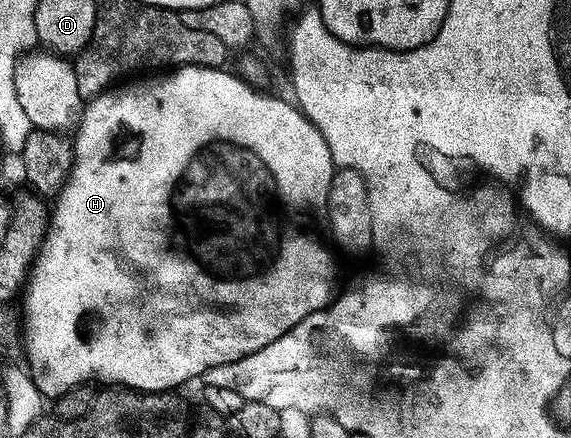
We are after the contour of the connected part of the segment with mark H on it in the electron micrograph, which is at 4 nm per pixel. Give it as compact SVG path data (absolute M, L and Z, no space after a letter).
M178 67L178 68L175 68L175 69L172 69L172 70L169 70L169 71L168 71L168 72L167 72L167 74L165 74L165 75L168 75L168 76L166 76L166 77L165 77L165 79L148 79L148 78L152 78L152 77L144 77L144 78L141 78L141 79L144 79L144 80L142 80L142 81L141 81L141 83L128 83L128 84L126 84L126 85L125 85L125 87L120 87L120 86L121 86L121 85L116 85L116 86L113 86L113 87L112 87L112 88L111 88L111 89L109 89L109 90L106 90L106 91L104 91L104 92L102 92L102 94L100 94L100 95L98 95L98 96L96 96L96 98L95 98L95 99L90 99L90 100L87 100L87 103L86 103L86 106L85 106L85 107L84 107L84 108L83 108L83 111L82 111L82 114L81 114L81 116L80 116L80 122L79 122L79 124L78 124L78 126L77 126L77 127L76 127L76 128L75 128L75 131L74 131L74 136L75 136L75 135L76 135L76 139L75 139L75 138L74 138L74 150L73 150L73 152L72 152L72 172L71 172L71 173L70 173L70 177L69 177L69 178L68 178L68 184L67 184L67 185L65 185L65 187L64 187L64 188L63 188L63 190L61 190L61 191L60 191L60 194L59 194L59 195L58 195L58 196L57 196L57 197L56 197L56 198L55 198L55 201L54 201L54 203L56 203L56 208L55 208L55 207L54 207L54 206L53 206L53 207L52 207L52 208L51 208L51 211L50 211L50 222L49 222L49 224L48 224L48 230L47 230L47 231L45 231L45 232L44 232L44 241L43 241L43 243L41 243L41 245L40 245L40 254L39 254L39 255L37 255L37 257L36 257L36 261L35 261L35 264L34 264L34 266L33 266L33 268L32 268L32 270L31 270L31 272L30 272L30 278L29 278L29 279L28 279L28 280L27 280L27 283L26 283L26 286L25 286L25 287L24 287L24 288L23 288L23 291L22 291L22 300L23 300L23 299L24 299L24 311L23 311L23 307L22 307L22 342L23 342L23 344L24 344L24 349L25 349L25 352L26 352L26 367L27 367L27 370L28 370L28 371L29 371L29 372L30 372L30 374L31 374L31 376L32 376L32 379L33 379L33 380L34 380L34 381L35 381L35 383L36 383L36 388L38 388L38 390L40 390L40 394L41 394L41 395L43 395L43 396L45 396L45 397L51 397L51 395L64 395L64 394L66 394L66 393L67 393L67 391L68 391L68 390L70 390L70 389L71 389L71 387L76 387L76 386L78 386L78 385L79 385L79 383L88 383L88 382L90 382L90 381L91 381L91 379L100 379L100 378L104 378L104 379L105 379L105 381L106 381L106 382L108 382L108 383L105 383L105 384L108 384L108 385L119 385L119 386L121 386L121 387L123 387L123 388L125 388L125 389L131 389L131 390L134 390L134 391L143 391L143 392L145 392L145 393L168 393L168 392L171 392L171 391L172 391L172 390L173 390L173 389L180 389L180 388L176 388L176 387L180 387L180 386L182 386L182 385L183 385L183 383L188 383L188 382L190 382L190 381L191 381L191 379L197 379L197 380L199 380L199 379L200 379L200 378L201 378L201 377L202 377L202 376L203 376L203 375L205 375L205 373L207 373L207 371L209 371L209 370L210 370L210 369L214 369L214 365L226 365L226 364L227 364L227 363L229 363L229 362L230 362L230 361L238 361L238 360L239 360L239 359L241 359L241 358L242 358L242 357L246 357L246 356L247 356L247 355L249 355L249 354L250 354L250 353L258 353L258 349L262 349L262 348L263 348L263 347L265 347L265 346L266 346L266 345L270 345L270 341L278 341L278 337L282 337L282 333L286 333L286 332L287 332L287 331L289 331L289 330L290 330L290 329L294 329L294 325L298 325L298 321L302 321L302 320L303 320L303 319L305 319L305 318L306 318L306 317L310 317L310 313L318 313L318 312L319 312L319 311L321 311L321 309L323 309L323 307L327 307L327 306L328 306L328 304L329 304L329 303L331 303L331 302L332 302L332 300L333 300L333 298L334 298L334 290L333 290L333 291L332 291L332 282L334 282L334 281L335 281L335 279L336 279L336 267L335 267L335 265L334 265L334 264L332 264L332 255L333 255L333 252L332 252L332 251L331 251L331 250L329 250L329 251L330 251L330 252L328 252L328 251L327 251L327 249L326 249L326 248L324 248L324 247L323 247L323 245L322 245L322 244L320 244L320 243L319 243L319 241L318 241L318 240L316 240L316 239L307 239L307 237L306 237L306 236L304 236L304 235L300 235L300 236L298 236L298 237L297 237L297 239L296 239L296 240L294 240L294 241L293 241L293 243L292 243L292 244L290 244L290 245L289 245L289 247L288 247L288 207L289 207L289 209L290 209L290 210L292 210L292 211L308 211L308 210L312 210L312 211L316 211L316 210L318 210L318 209L319 209L319 207L320 207L320 210L321 210L321 209L324 209L324 208L327 208L327 205L328 205L328 190L329 190L329 189L330 189L330 181L331 181L331 180L332 180L332 173L333 173L333 170L334 170L334 164L333 164L333 162L332 162L332 154L331 154L331 153L330 153L330 149L329 149L329 148L328 148L328 146L327 146L327 145L326 145L326 141L325 141L325 140L324 140L324 138L323 138L323 137L322 137L322 133L321 133L321 132L320 132L320 131L319 131L319 130L318 130L318 129L317 129L317 128L316 128L316 126L314 126L314 124L313 124L313 123L312 123L312 122L311 122L311 121L309 121L309 120L308 120L308 119L307 119L307 118L306 118L306 116L305 116L305 115L304 115L304 112L303 112L303 111L301 111L301 110L300 110L300 108L299 108L299 107L297 107L297 106L296 106L296 104L295 104L295 102L292 102L292 101L289 101L289 100L288 100L288 103L287 103L287 101L286 101L286 100L284 100L284 99L275 99L275 97L274 97L274 96L272 96L272 95L263 95L263 93L262 93L262 92L260 92L260 89L257 89L257 88L256 88L256 87L255 87L255 86L253 86L253 84L251 84L251 83L249 83L249 82L247 82L247 81L245 81L245 80L244 80L244 79L243 79L243 78L241 78L241 76L240 76L240 75L239 75L239 74L236 74L236 75L237 75L237 76L236 76L236 75L231 75L231 73L230 73L230 72L228 72L228 69L221 69L221 68L218 68L218 67Z

